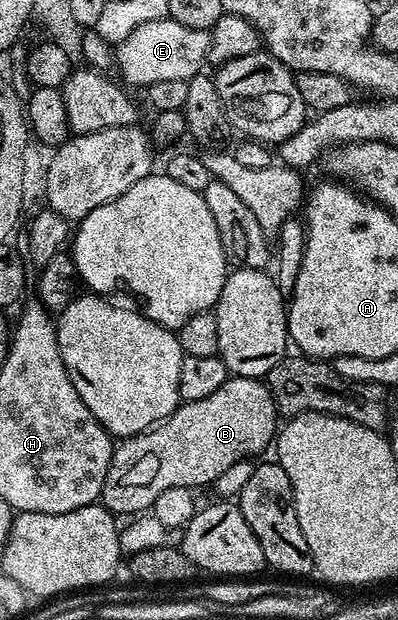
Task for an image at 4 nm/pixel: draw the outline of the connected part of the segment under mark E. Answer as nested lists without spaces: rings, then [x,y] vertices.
[[[167,17],[140,24],[126,40],[117,44],[115,60],[117,70],[120,69],[123,82],[127,86],[147,87],[167,79],[187,81],[201,72],[210,50],[211,34],[207,30],[184,27]]]

